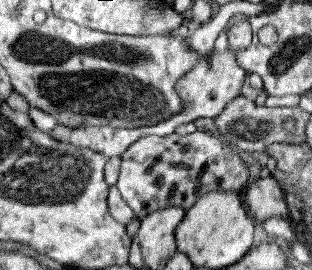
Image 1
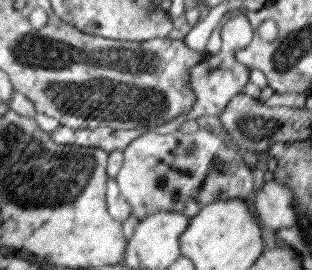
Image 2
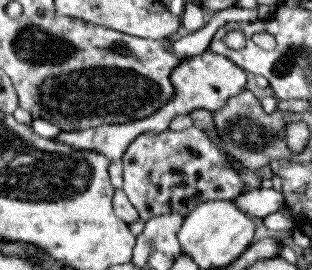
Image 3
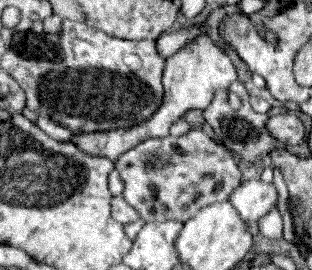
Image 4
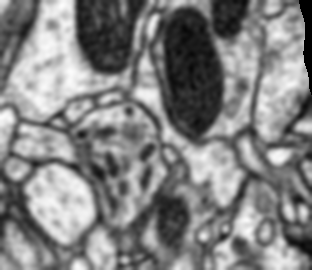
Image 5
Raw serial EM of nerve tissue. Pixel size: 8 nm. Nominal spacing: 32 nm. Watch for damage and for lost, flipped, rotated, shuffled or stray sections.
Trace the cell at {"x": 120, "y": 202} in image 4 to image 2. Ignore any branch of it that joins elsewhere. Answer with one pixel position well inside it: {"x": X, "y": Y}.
{"x": 116, "y": 206}

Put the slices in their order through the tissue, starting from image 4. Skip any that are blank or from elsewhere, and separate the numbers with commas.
4, 5, 3, 1, 2

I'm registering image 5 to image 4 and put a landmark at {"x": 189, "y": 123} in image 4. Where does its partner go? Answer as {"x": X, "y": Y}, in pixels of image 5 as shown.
{"x": 174, "y": 163}

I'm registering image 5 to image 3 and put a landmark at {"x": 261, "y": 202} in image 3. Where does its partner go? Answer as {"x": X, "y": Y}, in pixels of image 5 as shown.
{"x": 101, "y": 257}

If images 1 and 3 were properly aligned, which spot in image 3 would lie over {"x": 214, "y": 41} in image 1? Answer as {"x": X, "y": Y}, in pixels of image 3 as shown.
{"x": 206, "y": 45}

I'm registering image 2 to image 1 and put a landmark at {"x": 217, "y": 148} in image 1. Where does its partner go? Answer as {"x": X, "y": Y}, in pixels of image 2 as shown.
{"x": 220, "y": 151}

